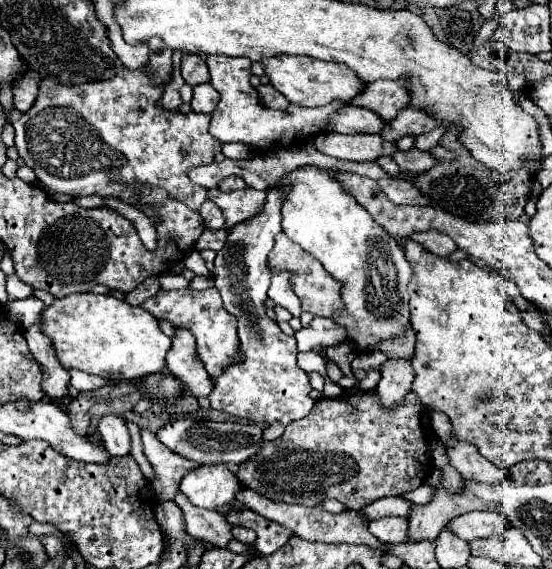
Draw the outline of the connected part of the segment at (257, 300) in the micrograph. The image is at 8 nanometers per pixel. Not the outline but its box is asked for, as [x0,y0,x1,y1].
[208,188,314,440]

